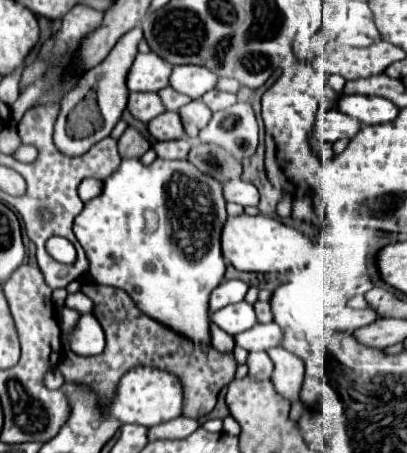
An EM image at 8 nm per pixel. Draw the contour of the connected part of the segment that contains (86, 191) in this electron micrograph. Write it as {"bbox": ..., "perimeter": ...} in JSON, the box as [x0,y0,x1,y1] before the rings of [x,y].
{"bbox":[79,178,103,202],"perimeter":[[[85,178],[81,184],[79,184],[79,198],[83,202],[89,202],[91,198],[99,196],[103,190],[103,182],[97,180],[97,178]]]}

